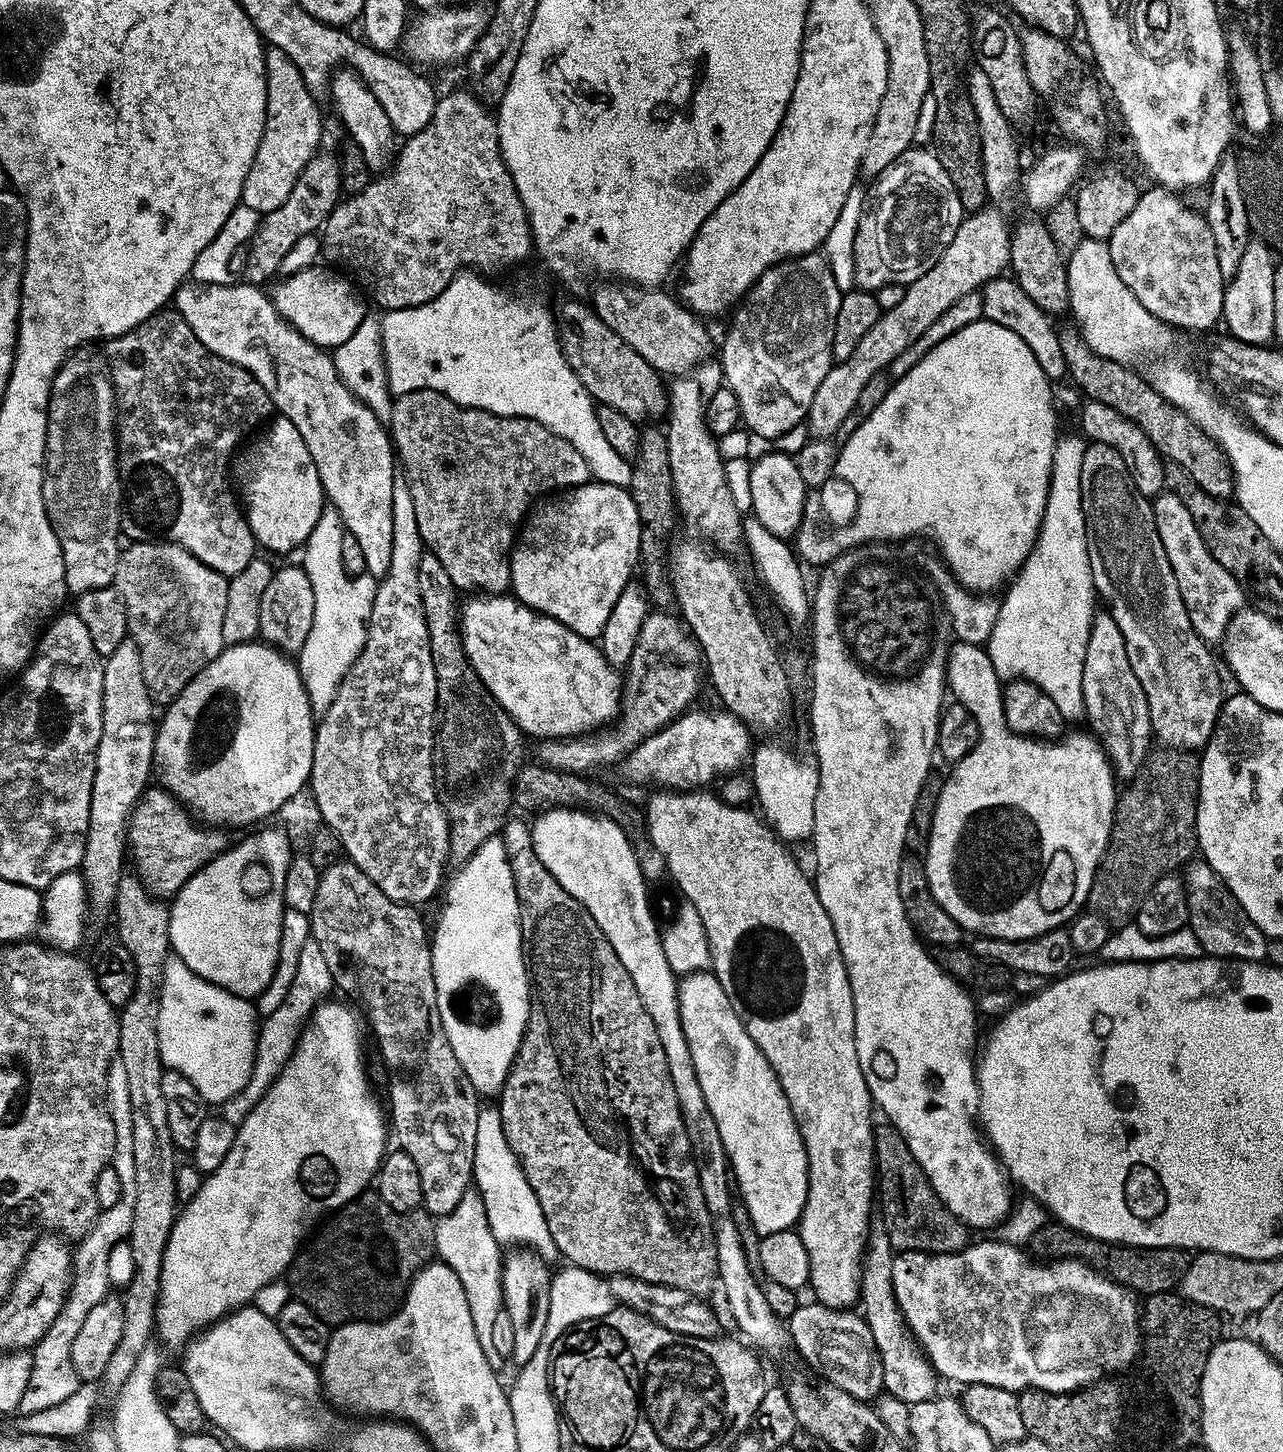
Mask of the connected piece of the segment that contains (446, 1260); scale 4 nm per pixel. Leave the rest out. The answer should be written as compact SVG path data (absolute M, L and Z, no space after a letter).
M468 1189L462 1196L462 1201L458 1202L458 1206L450 1214L437 1219L435 1244L436 1254L441 1263L450 1266L458 1276L459 1282L462 1283L462 1288L466 1293L466 1302L470 1303L470 1316L473 1319L483 1352L489 1359L495 1359L497 1355L491 1331L494 1330L495 1319L503 1311L502 1267L504 1254L502 1246L490 1230L484 1202L476 1189Z

